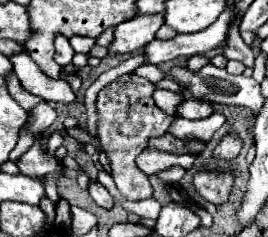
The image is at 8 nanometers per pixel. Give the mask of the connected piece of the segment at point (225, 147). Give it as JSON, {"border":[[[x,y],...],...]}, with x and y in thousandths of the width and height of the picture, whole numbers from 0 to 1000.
{"border":[[[843,565],[843,574],[813,599],[813,616],[799,624],[791,675],[813,675],[813,667],[873,667],[873,658],[896,641],[896,616],[903,616],[903,599],[896,599],[888,574]]]}

